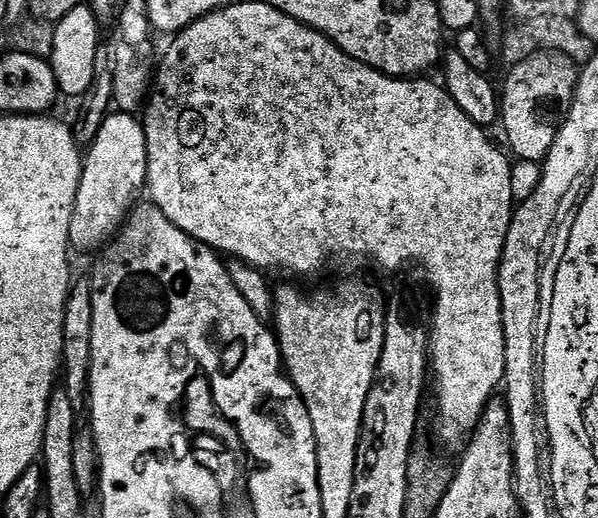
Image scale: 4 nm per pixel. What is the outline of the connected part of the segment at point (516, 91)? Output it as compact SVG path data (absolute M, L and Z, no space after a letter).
M540 50L521 63L508 68L505 87L500 88L501 118L505 135L509 138L508 150L514 156L533 163L544 160L553 148L557 132L561 130L563 116L568 112L577 93L579 67L565 54L554 50Z

